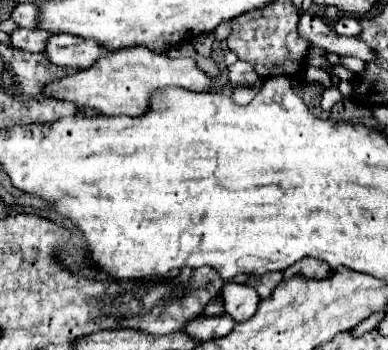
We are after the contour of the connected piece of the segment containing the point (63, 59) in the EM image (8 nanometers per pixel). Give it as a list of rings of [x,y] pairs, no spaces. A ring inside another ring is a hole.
[[[54,34],[46,42],[48,62],[60,68],[88,68],[102,54],[106,54],[106,50],[94,40],[82,40],[72,34]]]

